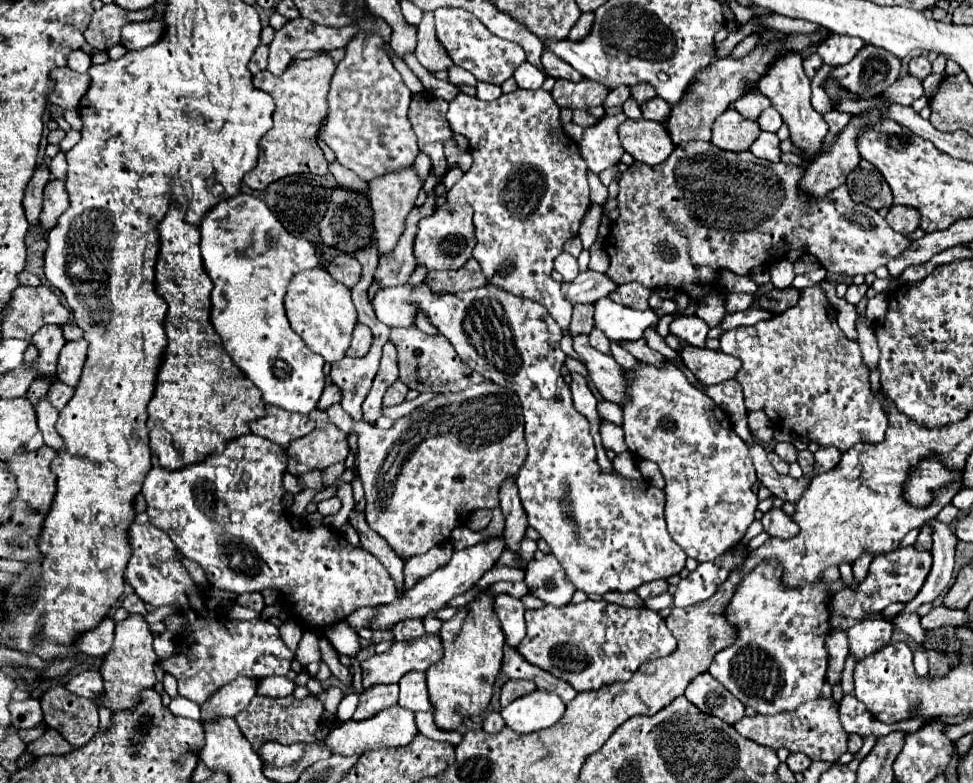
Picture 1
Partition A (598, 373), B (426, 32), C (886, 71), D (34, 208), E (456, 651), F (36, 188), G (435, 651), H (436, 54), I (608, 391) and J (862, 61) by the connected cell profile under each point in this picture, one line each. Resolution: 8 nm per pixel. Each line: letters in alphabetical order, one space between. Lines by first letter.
A I
B H
C J
D F
E
G

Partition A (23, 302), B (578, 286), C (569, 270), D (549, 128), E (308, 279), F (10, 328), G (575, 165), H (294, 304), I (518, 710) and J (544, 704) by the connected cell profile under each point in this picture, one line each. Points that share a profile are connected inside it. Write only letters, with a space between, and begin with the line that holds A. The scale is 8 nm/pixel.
A F
B
C
D G
E H
I J

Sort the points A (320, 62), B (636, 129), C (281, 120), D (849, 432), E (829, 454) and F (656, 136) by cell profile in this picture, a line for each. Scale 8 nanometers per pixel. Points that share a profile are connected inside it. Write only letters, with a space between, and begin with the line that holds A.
A C
B F
D
E

